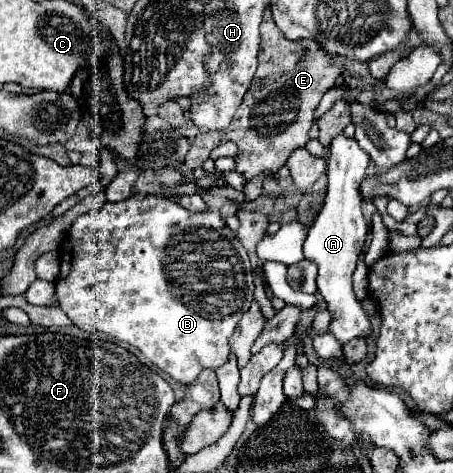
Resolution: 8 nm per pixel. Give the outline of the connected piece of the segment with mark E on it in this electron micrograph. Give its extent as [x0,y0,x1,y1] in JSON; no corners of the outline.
[158,19,342,179]

